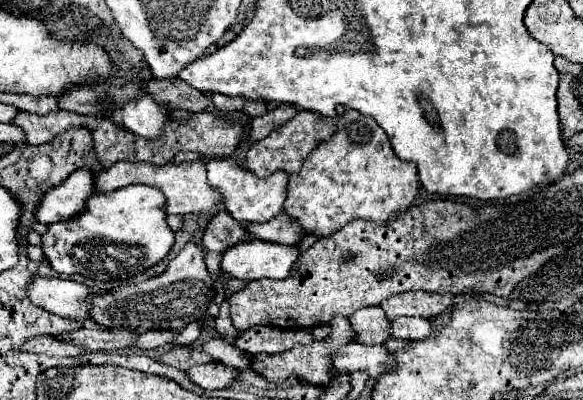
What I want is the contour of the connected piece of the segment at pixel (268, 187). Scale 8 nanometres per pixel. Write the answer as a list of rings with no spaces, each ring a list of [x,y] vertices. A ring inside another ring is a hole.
[[[211,159],[207,163],[207,177],[215,189],[221,191],[225,197],[225,207],[227,211],[243,223],[263,223],[269,221],[271,217],[281,213],[281,205],[285,203],[285,189],[289,181],[289,173],[285,171],[275,171],[273,175],[261,179],[249,169],[237,165],[233,159]]]

